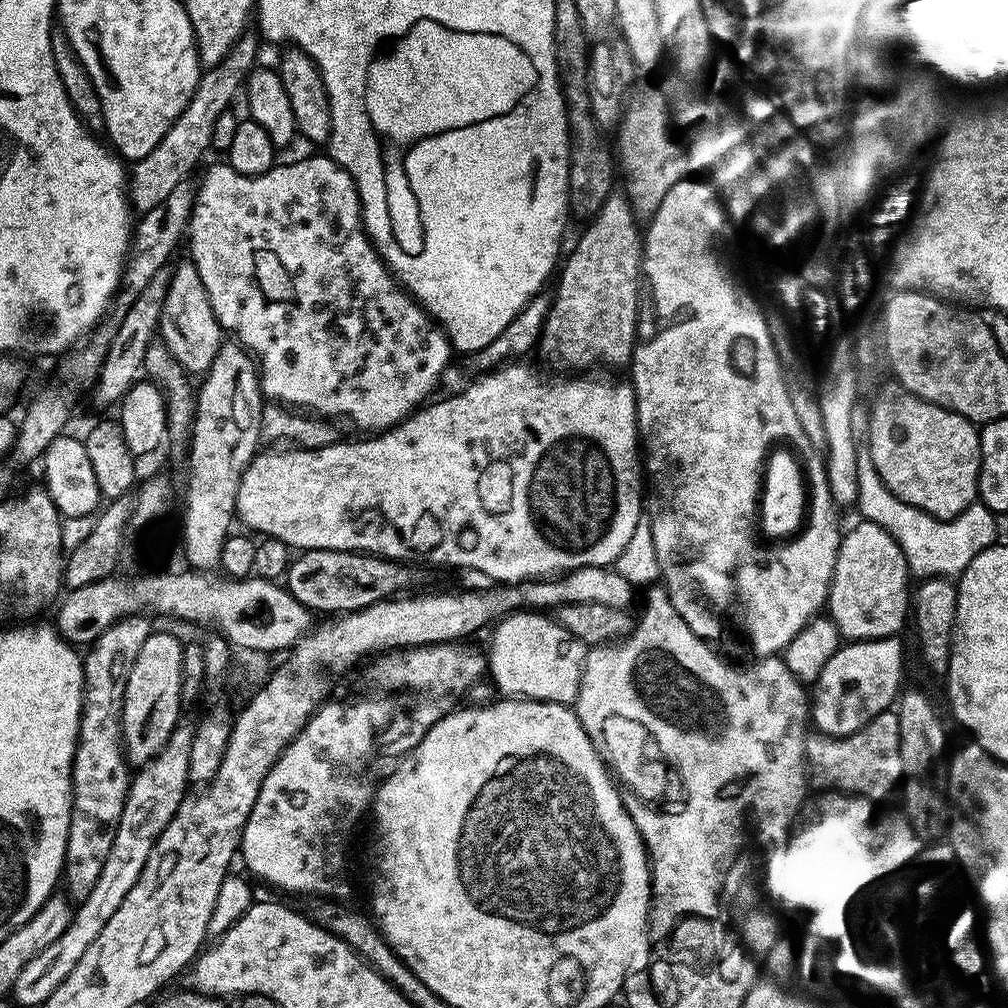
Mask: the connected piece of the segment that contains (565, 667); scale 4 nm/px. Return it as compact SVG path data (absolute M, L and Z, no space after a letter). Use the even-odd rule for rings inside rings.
M540 610L509 612L491 632L492 649L486 652L486 672L489 677L492 675L491 683L496 683L505 697L566 705L575 701L580 693L586 648L559 620Z

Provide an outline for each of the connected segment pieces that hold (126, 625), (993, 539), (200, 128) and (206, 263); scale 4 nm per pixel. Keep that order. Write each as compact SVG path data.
M147 615L128 616L117 620L114 626L110 626L110 630L106 630L92 644L87 645L82 656L84 701L76 739L76 753L72 759L72 813L62 873L63 887L68 887L67 895L76 902L82 902L88 897L90 890L94 890L94 882L98 882L98 874L102 874L102 866L106 866L110 846L114 846L114 834L118 830L122 810L126 806L130 765L124 746L122 706L126 694L126 682L130 682L130 670L134 670L134 662L138 662L138 650L142 650L142 642L146 642L146 638L154 631L154 625L148 620L151 619Z
M868 451L860 452L858 458L858 498L855 507L865 521L882 526L898 542L908 571L913 577L927 578L943 576L945 578L959 577L961 572L974 562L982 550L991 548L997 543L996 520L997 513L991 512L985 504L974 502L962 514L953 520L939 520L895 496L882 482L878 470L872 464L872 456Z
M249 30L238 38L238 42L234 42L234 46L230 50L230 54L222 62L218 62L218 66L213 68L204 68L200 73L200 81L194 90L194 94L190 98L190 102L186 106L186 110L182 110L182 114L178 114L178 118L170 126L170 130L166 130L166 134L162 138L162 142L158 142L158 146L154 146L154 150L150 150L150 154L146 158L135 161L130 168L130 183L127 185L126 191L130 197L130 204L137 213L143 214L154 210L154 206L158 206L158 202L162 202L173 192L174 186L178 186L178 182L189 179L192 171L200 164L200 159L212 148L212 139L214 138L214 122L222 114L222 110L232 108L234 102L232 99L240 92L240 87L245 87L246 81L249 79L250 73L257 63L256 51L259 50L262 40L255 31Z
M327 154L308 156L305 160L292 160L289 164L280 162L257 176L238 174L227 162L210 165L208 173L198 180L196 201L186 233L186 248L187 244L192 251L192 264L202 278L202 286L206 286L206 294L210 298L216 321L225 333L233 332L237 336L233 337L254 357L260 373L261 393L269 401L276 400L272 402L291 406L296 410L307 410L325 418L345 416L354 427L364 431L361 433L379 434L396 427L429 399L427 396L435 390L448 359L454 356L454 349L448 342L448 333L408 295L392 275L383 256L376 251L376 245L364 230L360 195L356 192L352 175L333 162Z

